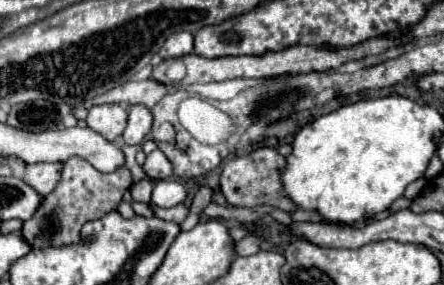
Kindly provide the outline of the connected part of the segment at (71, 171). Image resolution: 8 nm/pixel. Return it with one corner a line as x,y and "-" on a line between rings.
81,157
67,159
63,163
61,179
55,185
55,189
43,197
33,217
23,221
21,237
29,243
31,249
67,247
67,245
79,243
81,227
87,221
95,221
111,211
117,211
119,203
123,201
123,193
129,191
131,185
133,185
133,177
125,165
113,173
101,173
95,167
91,167
87,161
83,161

